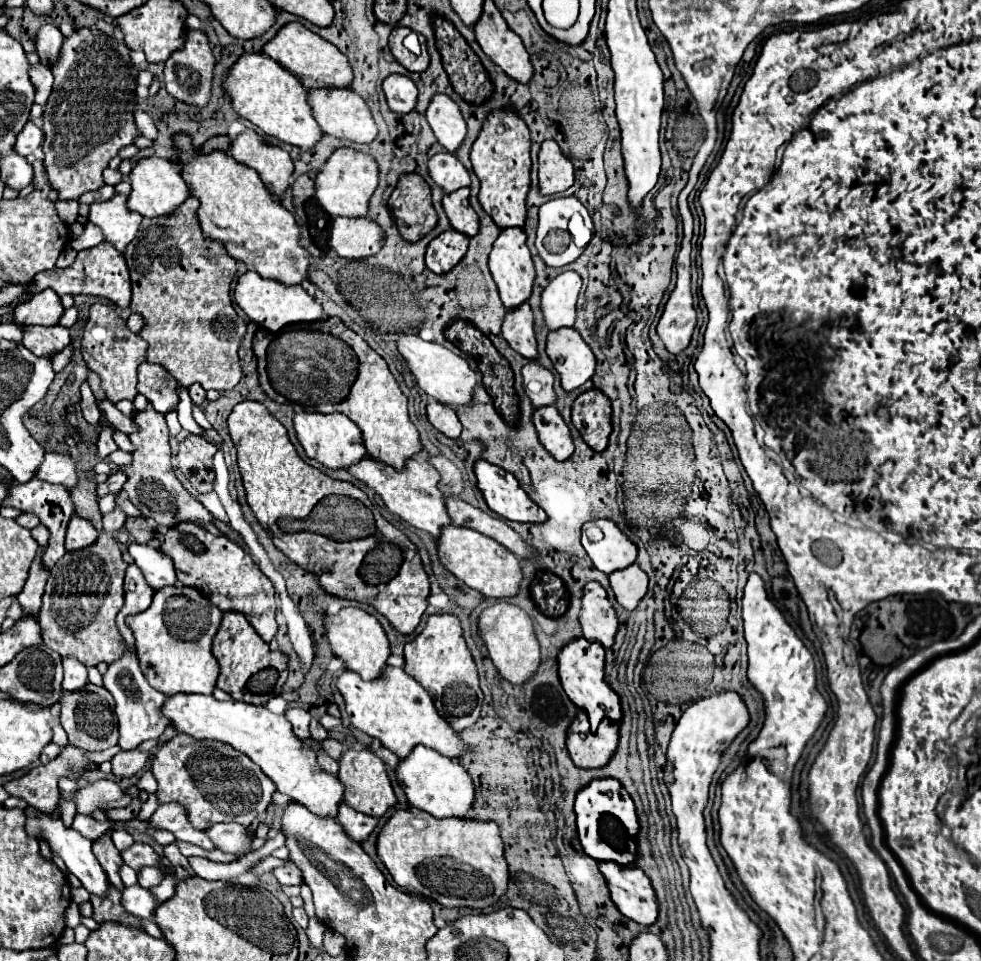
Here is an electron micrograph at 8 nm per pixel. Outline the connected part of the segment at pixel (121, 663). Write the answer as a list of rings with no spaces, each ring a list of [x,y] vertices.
[[[124,651],[122,659],[108,665],[108,671],[104,675],[104,687],[112,693],[116,701],[116,715],[118,715],[118,729],[120,729],[118,745],[122,751],[136,749],[142,741],[160,737],[164,729],[170,725],[166,715],[162,715],[162,703],[166,701],[166,695],[150,687],[150,683],[146,681],[146,677],[138,667],[136,653]]]

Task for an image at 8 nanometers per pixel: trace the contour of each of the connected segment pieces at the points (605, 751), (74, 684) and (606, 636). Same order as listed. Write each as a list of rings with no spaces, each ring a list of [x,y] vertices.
[[[580,711],[568,729],[566,747],[576,767],[598,769],[610,763],[618,747],[618,737],[618,725],[604,719],[598,729],[592,731],[586,713]]]
[[[66,657],[62,661],[64,665],[64,691],[84,691],[84,687],[88,685],[88,671],[86,667],[82,667],[82,663],[78,663],[72,657]]]
[[[590,581],[584,587],[580,625],[584,629],[584,637],[592,643],[600,643],[602,647],[612,647],[618,631],[618,615],[612,603],[608,601],[606,591]]]

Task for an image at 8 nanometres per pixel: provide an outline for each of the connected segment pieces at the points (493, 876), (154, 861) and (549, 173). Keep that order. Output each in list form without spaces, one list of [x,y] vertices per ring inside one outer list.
[[[396,811],[388,823],[382,827],[378,835],[378,855],[396,885],[406,893],[422,895],[426,899],[438,901],[442,907],[468,907],[468,909],[484,909],[494,905],[508,887],[510,871],[504,859],[504,843],[500,839],[500,829],[496,823],[482,823],[476,819],[436,819],[422,811]]]
[[[134,843],[126,851],[122,851],[122,859],[126,865],[130,865],[136,871],[140,871],[142,867],[158,865],[158,861],[160,861],[158,853],[154,853],[154,849],[146,843]]]
[[[546,139],[538,153],[538,179],[542,195],[556,195],[574,185],[574,165],[554,139]]]

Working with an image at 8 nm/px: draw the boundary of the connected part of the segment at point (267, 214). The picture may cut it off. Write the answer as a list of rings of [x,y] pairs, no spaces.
[[[188,135],[176,137],[176,149],[180,149],[182,175],[192,195],[200,199],[198,217],[204,237],[222,241],[236,261],[246,263],[248,269],[256,269],[266,279],[284,285],[300,285],[308,279],[310,253],[300,245],[294,215],[274,201],[254,169],[222,151],[212,151],[212,155],[196,153]]]

